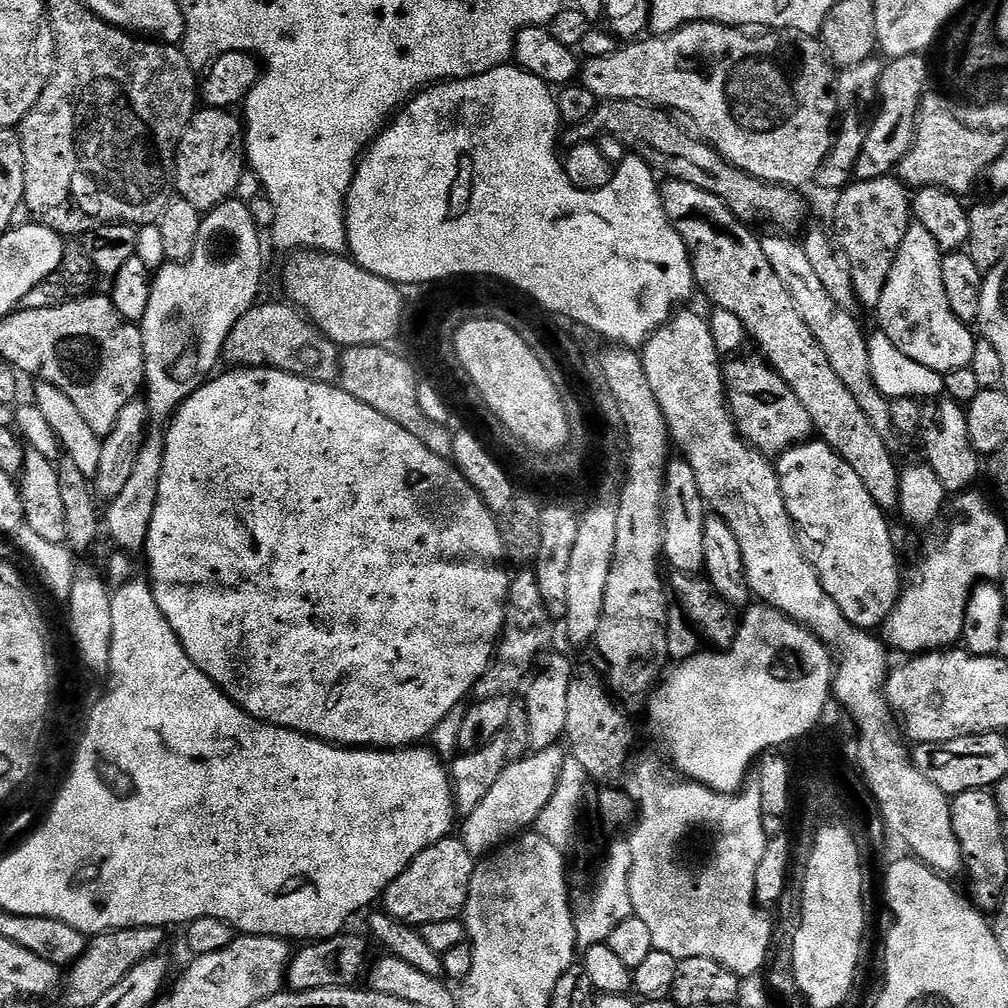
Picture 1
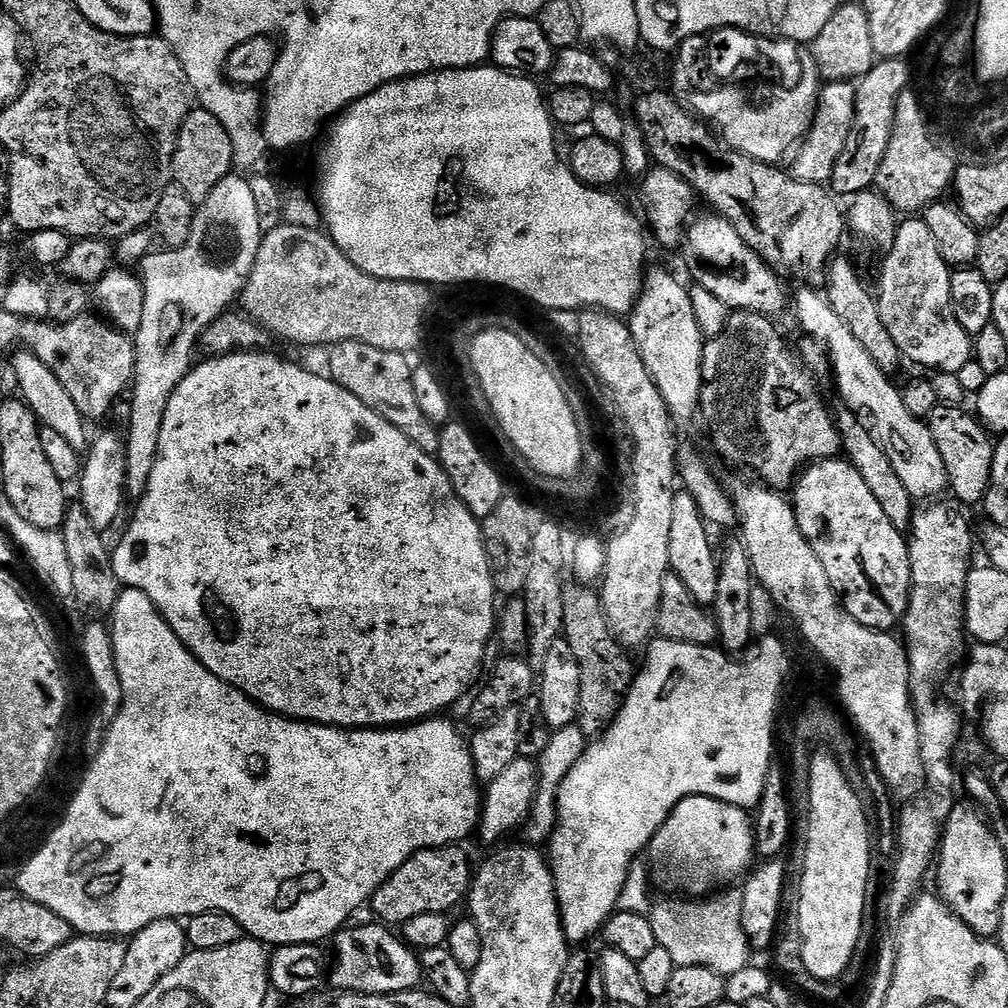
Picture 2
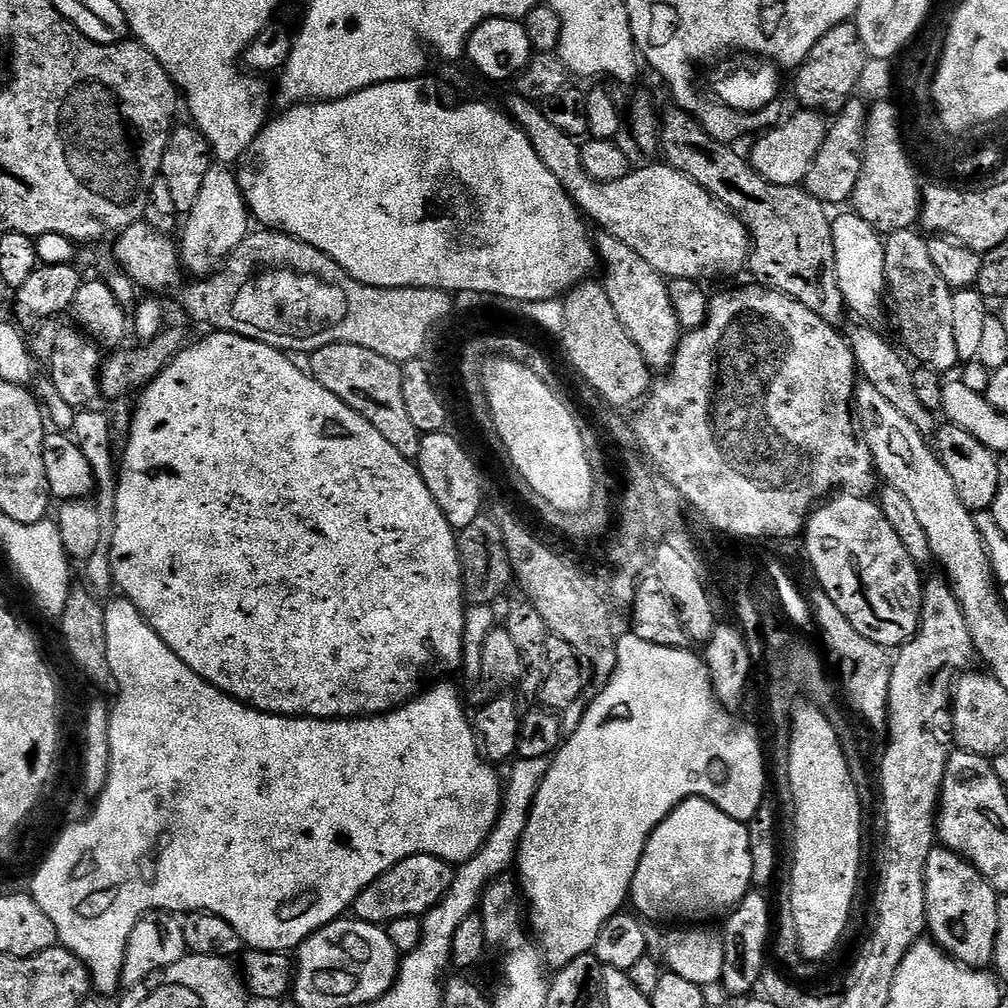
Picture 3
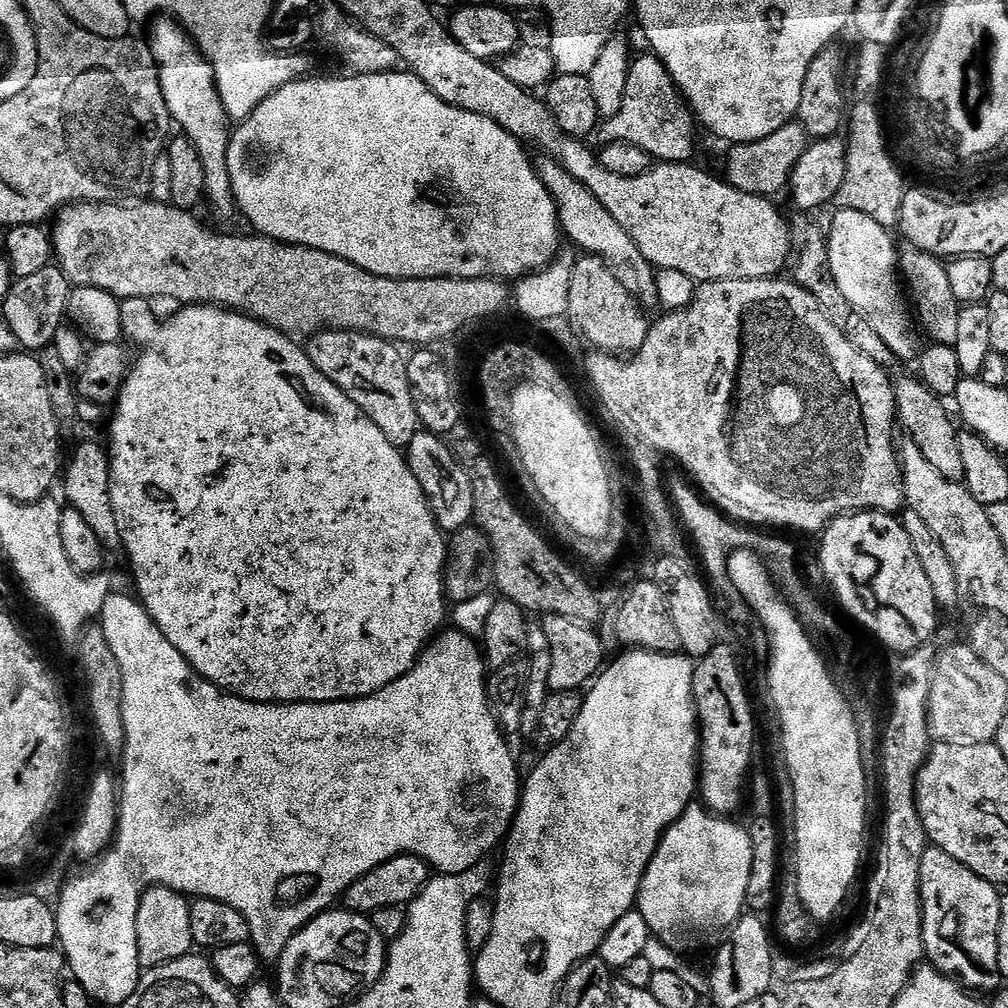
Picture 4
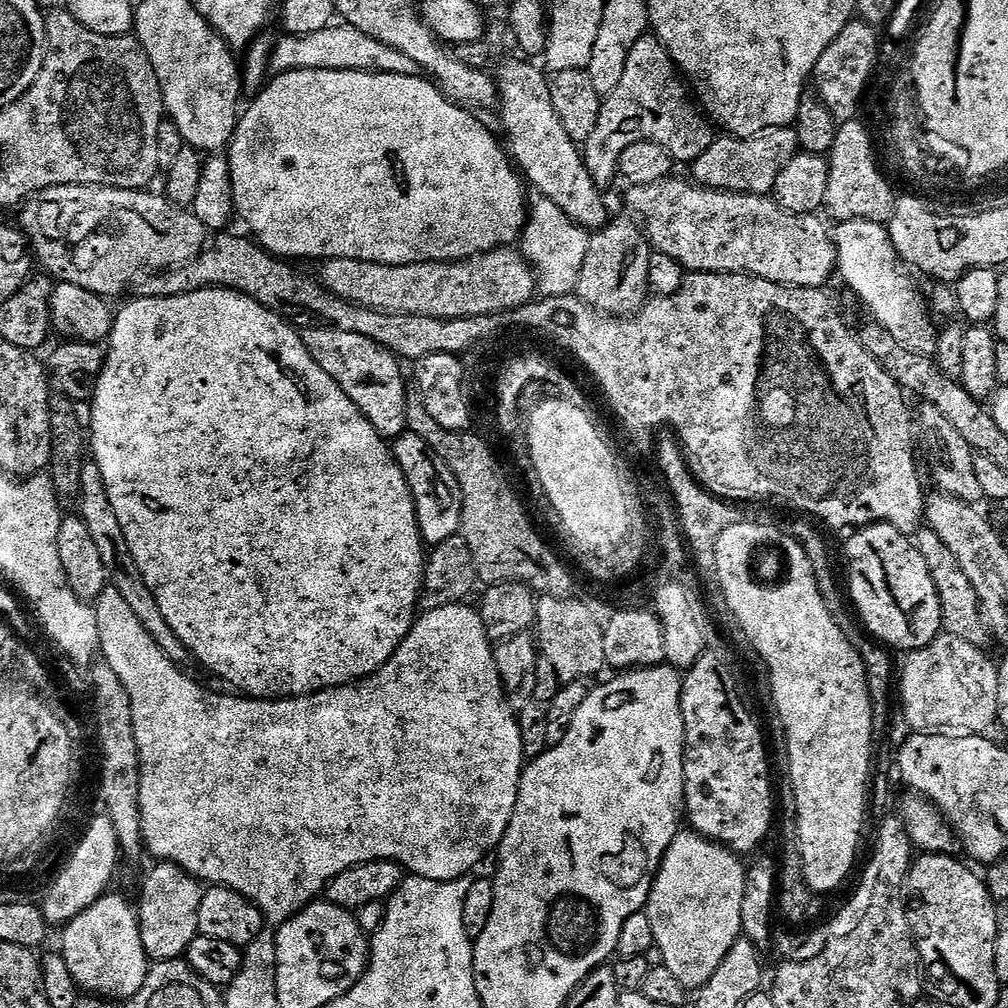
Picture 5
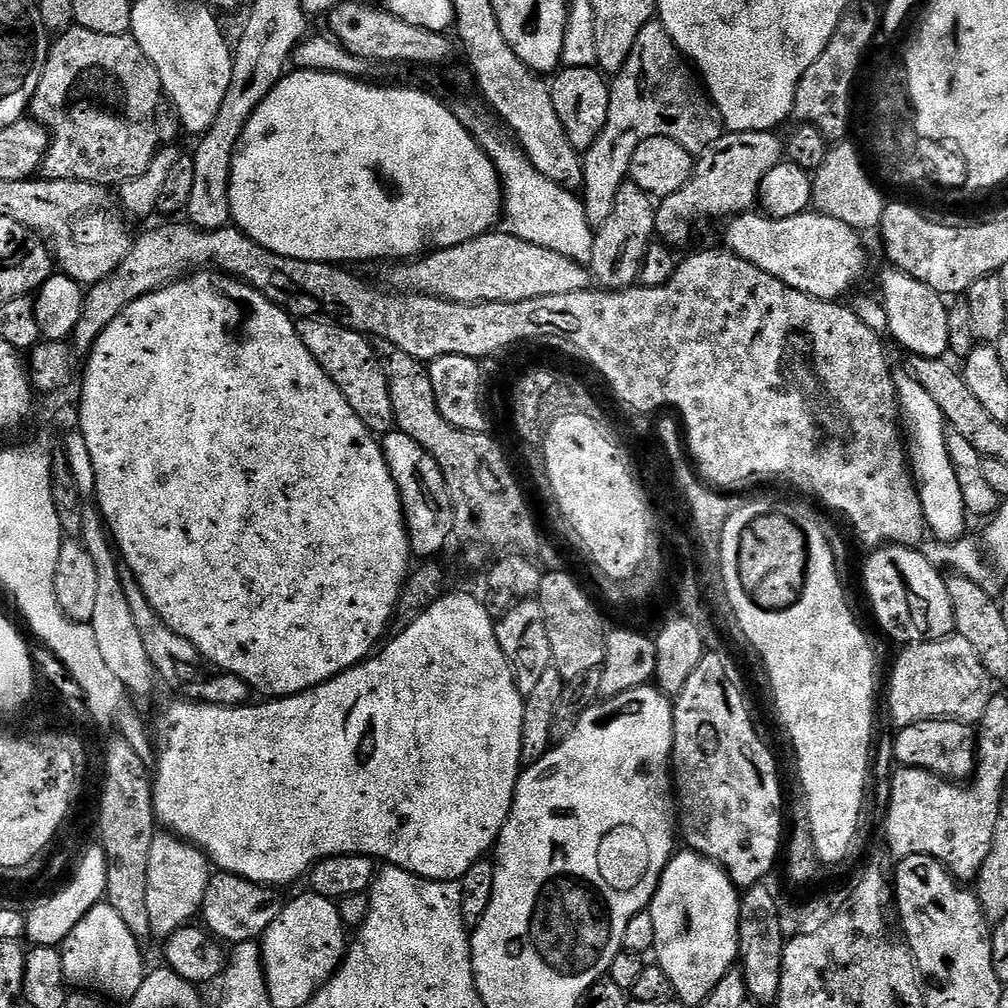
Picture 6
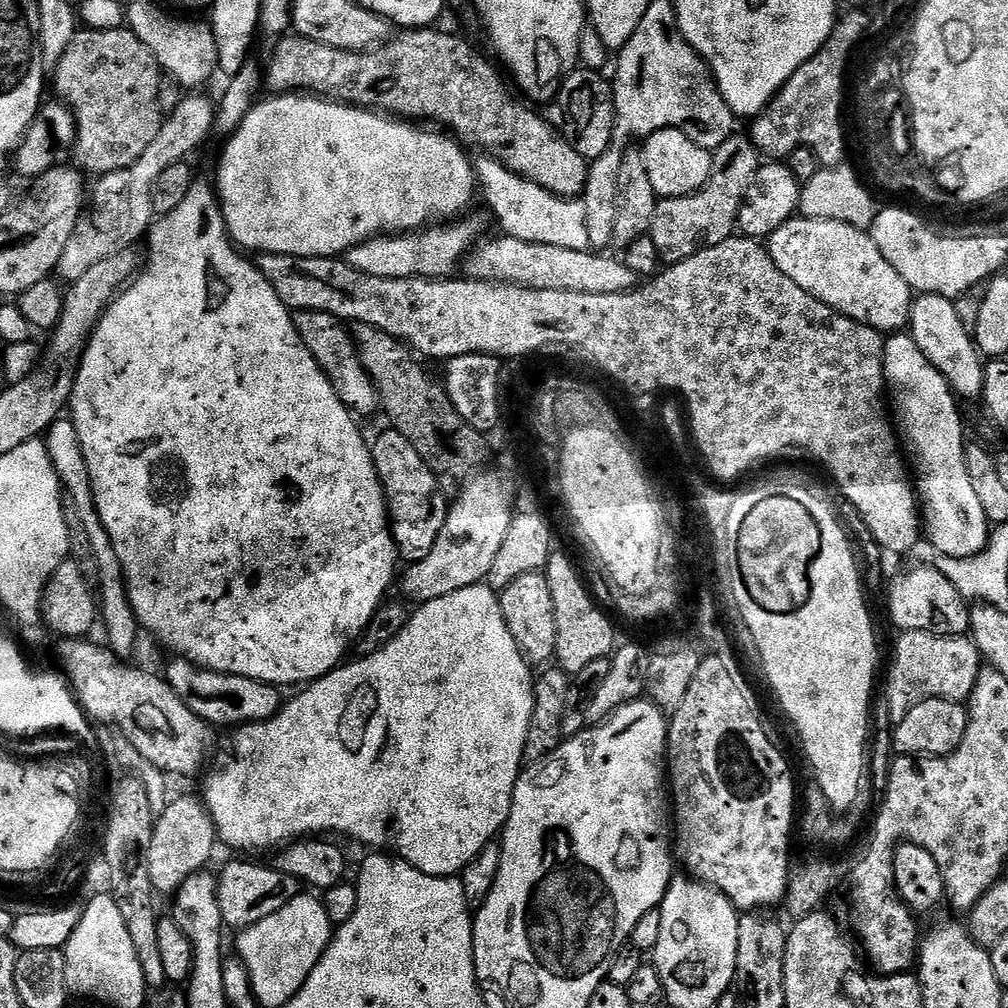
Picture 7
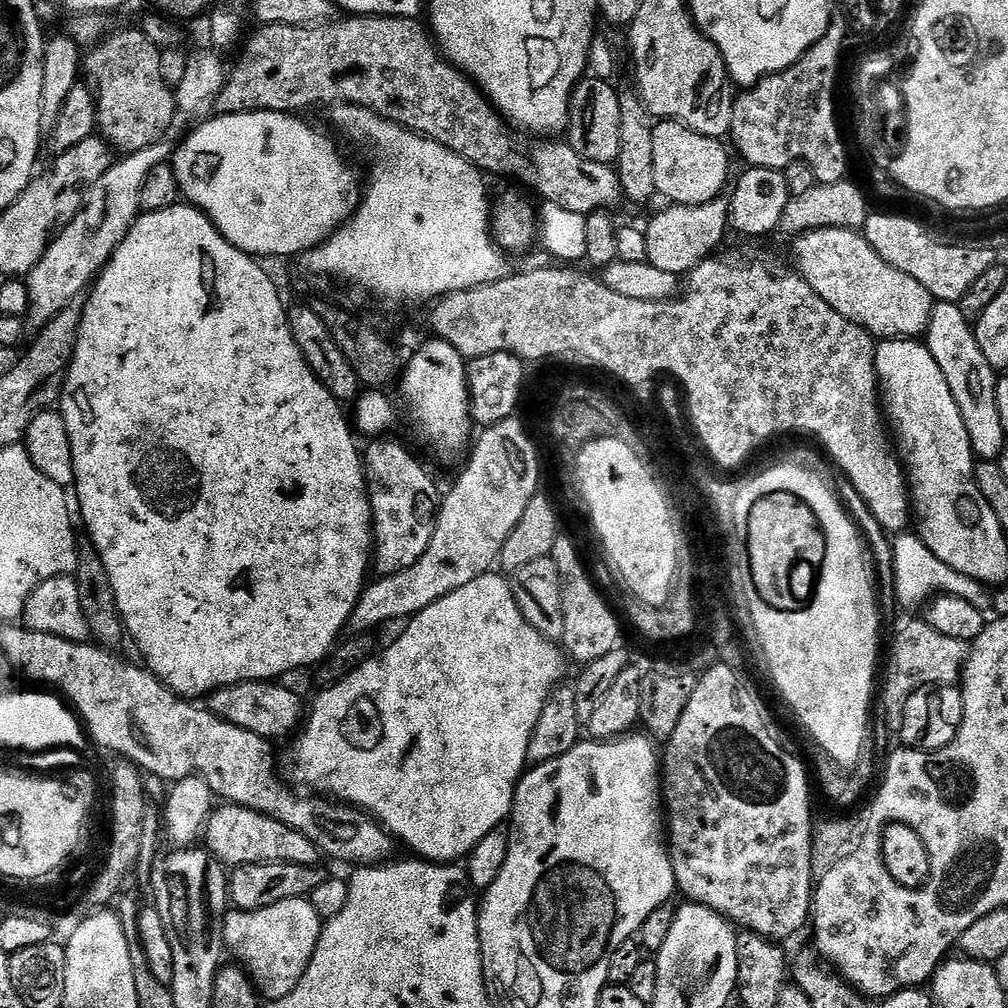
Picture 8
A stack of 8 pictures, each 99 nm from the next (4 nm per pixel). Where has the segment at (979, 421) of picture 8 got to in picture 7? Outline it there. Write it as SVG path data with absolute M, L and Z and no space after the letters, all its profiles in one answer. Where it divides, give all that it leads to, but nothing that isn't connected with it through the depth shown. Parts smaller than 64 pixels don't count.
M917 295L910 309L910 334L918 350L922 350L929 362L947 378L953 393L961 401L979 401L983 397L985 361L976 351L975 339L958 322L958 310L953 301L944 296Z

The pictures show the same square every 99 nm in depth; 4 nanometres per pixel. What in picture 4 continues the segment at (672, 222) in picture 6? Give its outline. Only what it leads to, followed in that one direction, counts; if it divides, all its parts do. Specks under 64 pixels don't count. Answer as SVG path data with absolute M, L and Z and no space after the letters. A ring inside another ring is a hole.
M798 122L782 126L774 134L762 138L758 142L749 144L734 144L727 150L728 157L724 160L724 172L727 183L732 184L738 190L746 194L754 194L765 198L775 197L775 192L780 192L789 187L792 171L807 150L810 138L806 130ZM728 175L728 176L727 176Z

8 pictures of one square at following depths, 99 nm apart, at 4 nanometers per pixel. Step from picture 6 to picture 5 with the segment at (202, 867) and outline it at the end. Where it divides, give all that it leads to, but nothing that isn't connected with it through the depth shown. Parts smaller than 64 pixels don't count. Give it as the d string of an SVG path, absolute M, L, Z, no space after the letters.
M156 862L153 865L140 888L138 942L146 950L149 961L178 960L187 953L190 942L200 935L198 906L202 884L178 864Z

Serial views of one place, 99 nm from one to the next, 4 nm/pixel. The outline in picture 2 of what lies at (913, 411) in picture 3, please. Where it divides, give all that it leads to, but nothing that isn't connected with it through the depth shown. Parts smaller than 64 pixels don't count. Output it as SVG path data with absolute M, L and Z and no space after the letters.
M842 254L837 255L827 268L826 295L830 306L834 306L834 311L846 322L853 332L854 338L866 346L870 358L878 362L878 366L883 372L892 374L899 364L902 364L902 357L898 346L894 346L894 338L890 338L890 330L886 330L882 322L882 314L877 297L870 289L864 285L864 280L860 277L860 272Z

